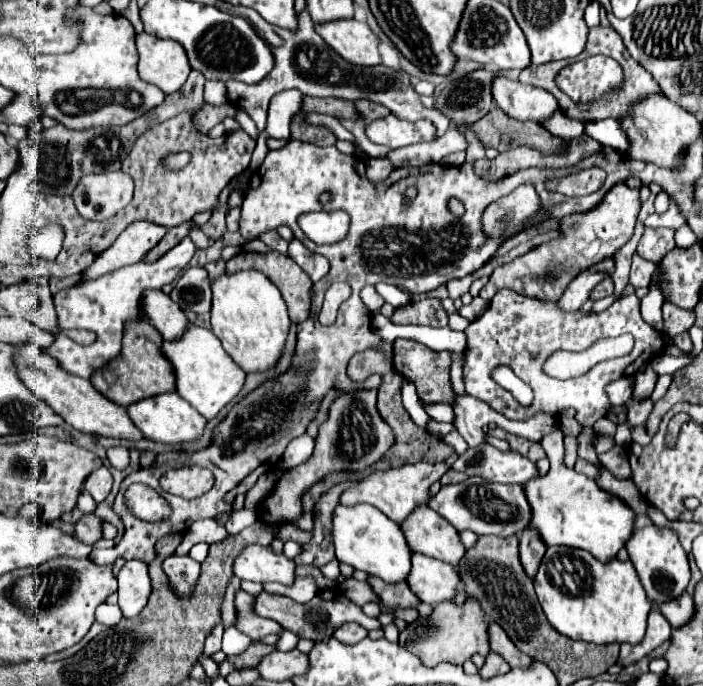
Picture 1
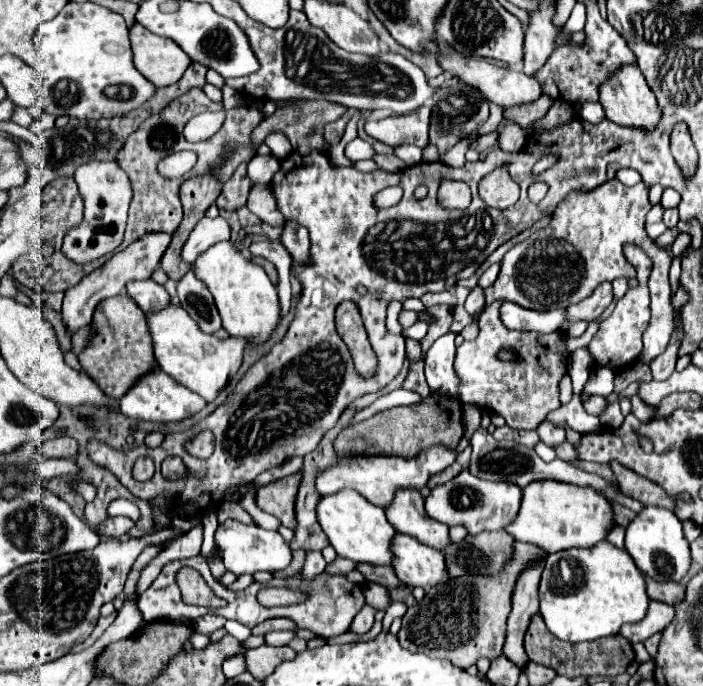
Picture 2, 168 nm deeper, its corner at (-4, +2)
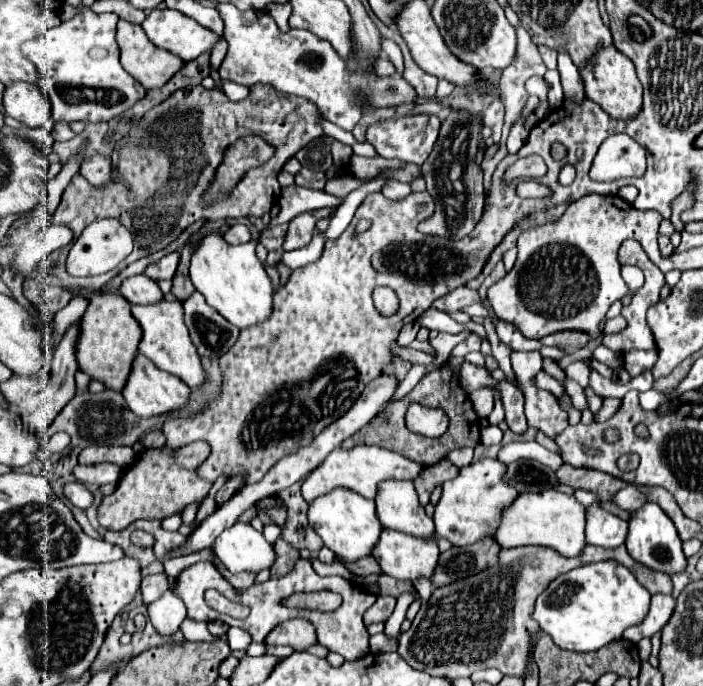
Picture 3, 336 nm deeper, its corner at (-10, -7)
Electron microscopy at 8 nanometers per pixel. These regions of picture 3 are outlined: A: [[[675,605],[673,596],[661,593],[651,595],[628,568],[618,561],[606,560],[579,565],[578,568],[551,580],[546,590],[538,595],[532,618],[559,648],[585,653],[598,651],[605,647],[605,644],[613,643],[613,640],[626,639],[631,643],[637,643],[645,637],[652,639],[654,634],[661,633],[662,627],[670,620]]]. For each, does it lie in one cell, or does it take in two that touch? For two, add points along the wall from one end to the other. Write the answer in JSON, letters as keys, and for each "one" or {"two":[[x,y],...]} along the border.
{"A":{"two":[[651,595],[647,611],[641,621],[630,625],[621,634],[622,638]]}}

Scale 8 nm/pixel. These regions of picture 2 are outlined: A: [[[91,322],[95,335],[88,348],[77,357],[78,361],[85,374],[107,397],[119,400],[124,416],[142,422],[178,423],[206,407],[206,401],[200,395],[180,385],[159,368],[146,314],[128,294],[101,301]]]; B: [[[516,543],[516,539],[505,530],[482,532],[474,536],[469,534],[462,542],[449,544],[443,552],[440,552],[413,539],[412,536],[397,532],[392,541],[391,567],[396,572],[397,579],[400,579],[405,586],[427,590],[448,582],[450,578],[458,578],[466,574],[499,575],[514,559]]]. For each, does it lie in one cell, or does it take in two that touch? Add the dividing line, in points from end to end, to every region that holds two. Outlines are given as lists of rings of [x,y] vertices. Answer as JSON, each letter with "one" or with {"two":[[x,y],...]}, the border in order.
{"A":{"two":[[158,368],[144,374],[119,400]]},"B":{"two":[[443,552],[447,572],[451,577]]}}

